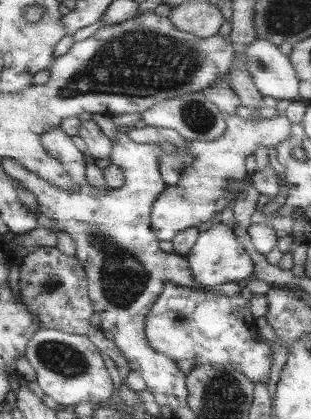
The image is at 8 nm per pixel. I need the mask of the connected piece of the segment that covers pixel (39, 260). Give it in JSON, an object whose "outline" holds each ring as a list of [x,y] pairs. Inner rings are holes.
{"outline":[[[36,248],[24,258],[18,284],[26,308],[42,320],[42,328],[54,328],[86,338],[102,332],[100,326],[92,324],[96,308],[88,292],[88,272],[76,256],[66,256],[58,248]]]}

